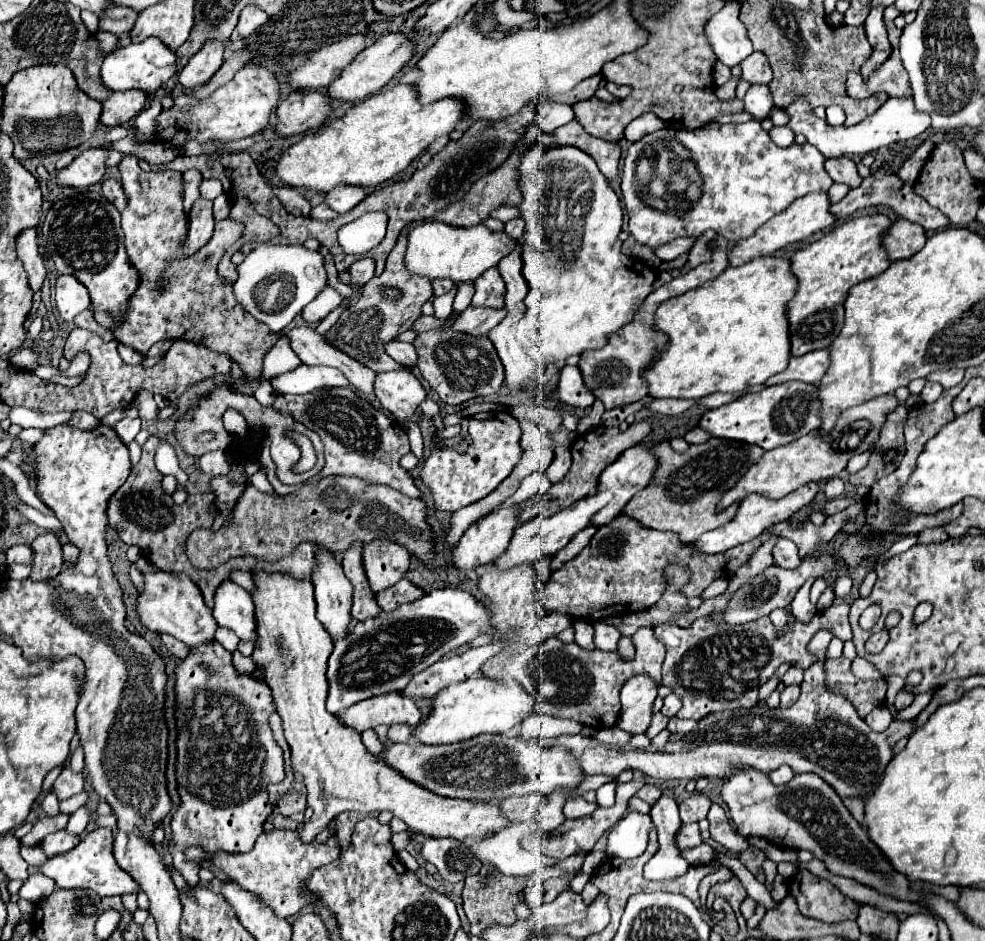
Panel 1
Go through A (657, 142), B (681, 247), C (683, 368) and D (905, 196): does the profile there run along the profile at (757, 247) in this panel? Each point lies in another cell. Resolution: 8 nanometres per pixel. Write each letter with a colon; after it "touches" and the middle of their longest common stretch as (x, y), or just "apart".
A: touches (778, 214)
B: apart
C: touches (750, 260)
D: touches (832, 214)

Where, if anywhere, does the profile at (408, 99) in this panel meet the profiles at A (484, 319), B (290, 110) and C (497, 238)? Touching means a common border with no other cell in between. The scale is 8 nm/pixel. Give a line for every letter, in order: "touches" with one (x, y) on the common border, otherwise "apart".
A: apart
B: touches (318, 127)
C: apart

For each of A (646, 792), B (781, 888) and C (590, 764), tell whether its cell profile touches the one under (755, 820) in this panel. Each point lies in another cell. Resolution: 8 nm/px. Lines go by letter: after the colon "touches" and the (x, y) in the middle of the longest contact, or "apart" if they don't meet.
A: apart
B: apart
C: touches (825, 782)

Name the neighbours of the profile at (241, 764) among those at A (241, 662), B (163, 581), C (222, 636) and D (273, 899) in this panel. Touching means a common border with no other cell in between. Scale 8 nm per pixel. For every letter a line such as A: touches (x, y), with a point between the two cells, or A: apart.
A: touches (236, 668)
B: touches (203, 643)
C: touches (223, 646)
D: touches (239, 852)

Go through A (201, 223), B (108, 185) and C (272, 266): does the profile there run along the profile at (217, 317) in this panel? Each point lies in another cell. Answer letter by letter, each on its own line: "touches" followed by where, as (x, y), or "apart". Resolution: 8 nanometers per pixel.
A: touches (187, 235)
B: touches (125, 196)
C: touches (251, 314)

